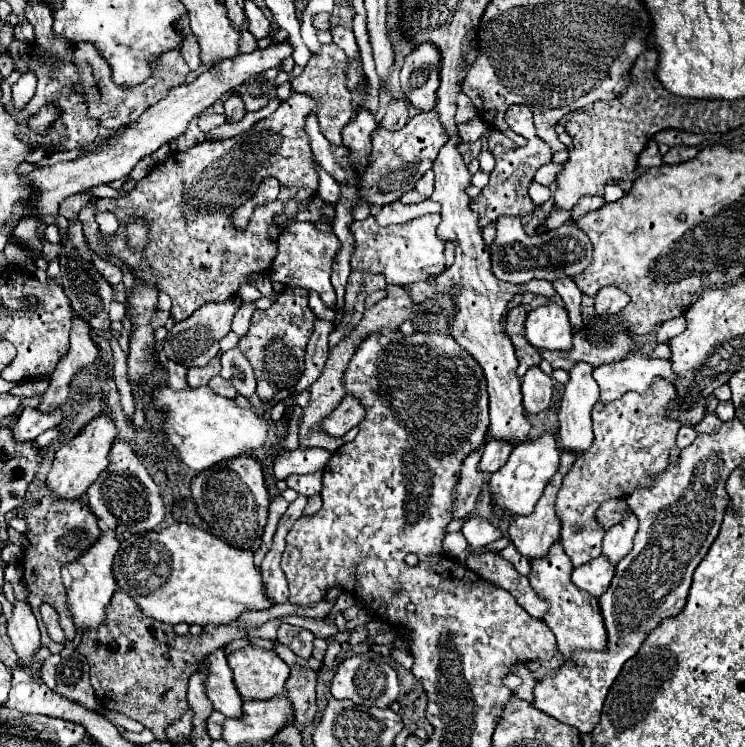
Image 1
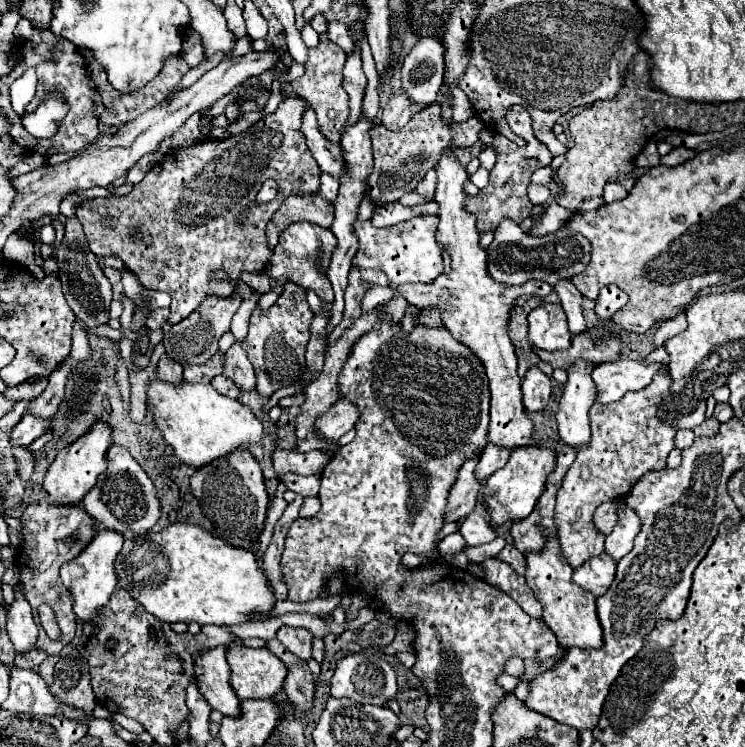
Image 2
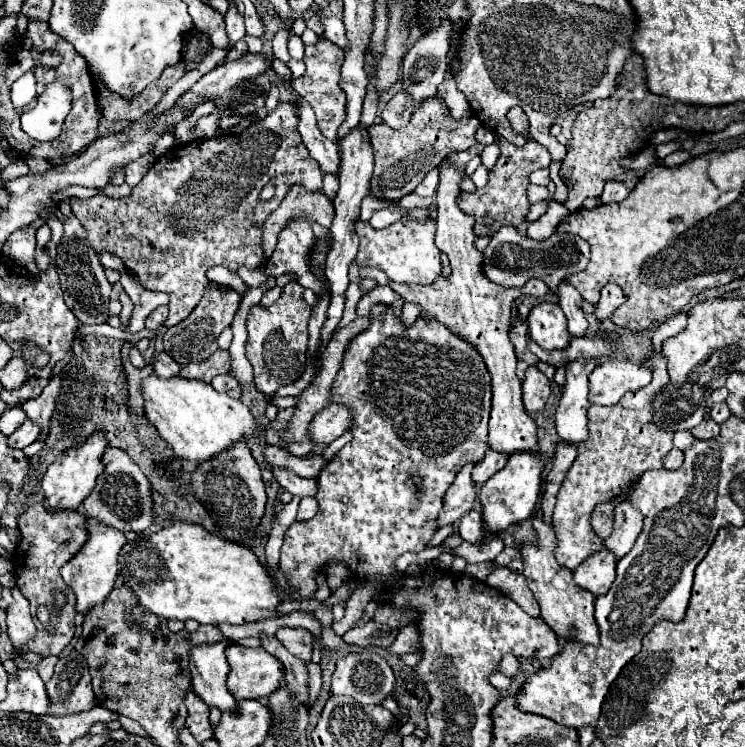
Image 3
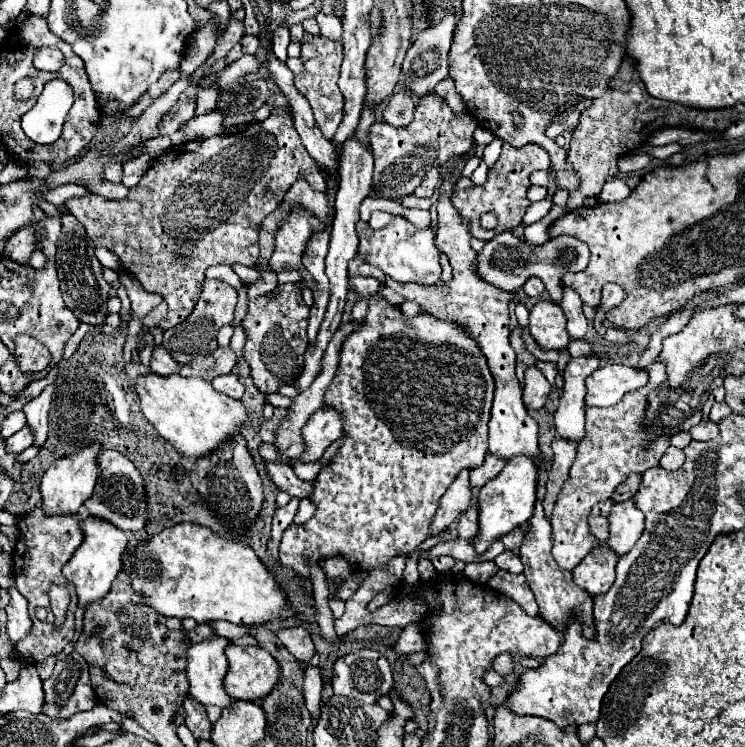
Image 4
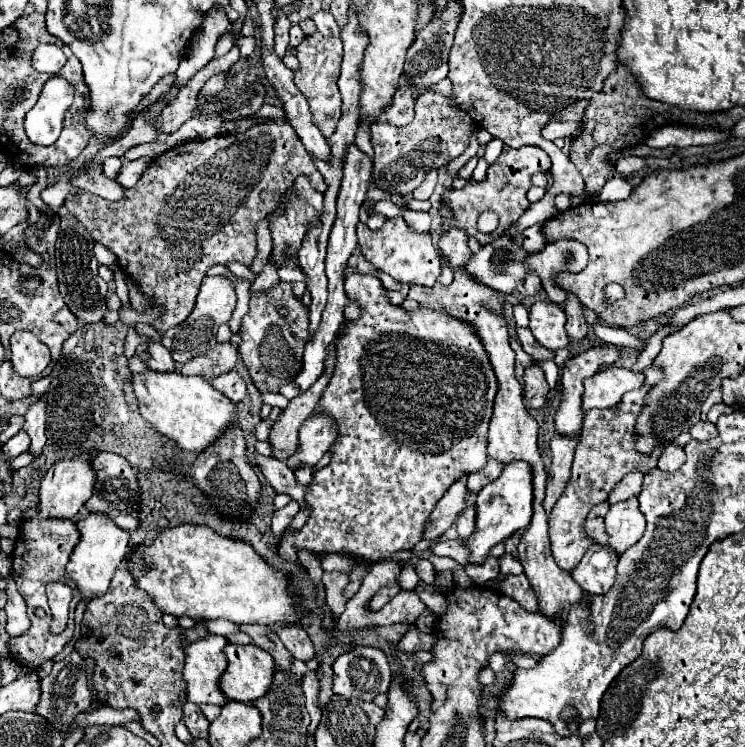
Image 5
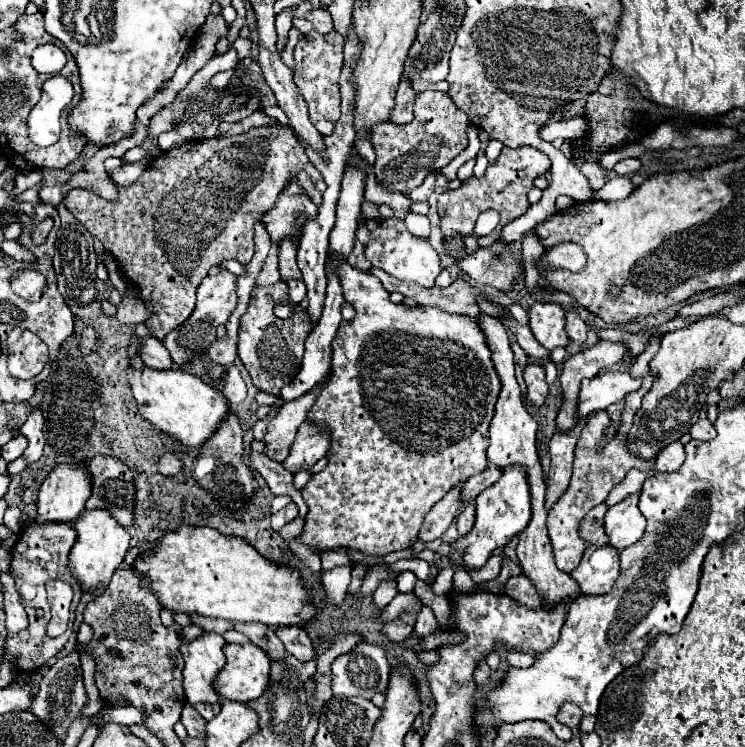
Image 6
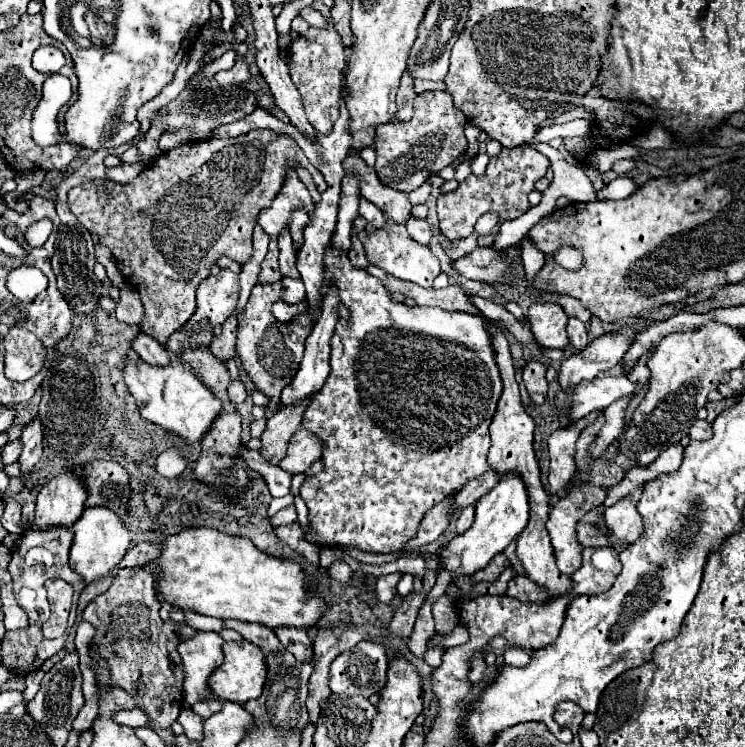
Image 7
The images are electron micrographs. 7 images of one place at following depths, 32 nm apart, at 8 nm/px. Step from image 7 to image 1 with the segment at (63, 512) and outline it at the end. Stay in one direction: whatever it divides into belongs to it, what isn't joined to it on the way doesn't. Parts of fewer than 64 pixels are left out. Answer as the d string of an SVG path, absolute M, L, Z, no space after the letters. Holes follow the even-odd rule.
M102 414L102 416L94 418L82 430L82 434L78 434L64 448L60 448L56 452L56 458L54 458L48 478L46 478L46 486L52 492L52 498L58 498L58 500L60 498L62 500L82 498L84 492L90 488L90 484L94 484L96 476L100 476L100 472L104 472L104 468L108 468L108 454L114 444L114 436L116 436L114 422Z

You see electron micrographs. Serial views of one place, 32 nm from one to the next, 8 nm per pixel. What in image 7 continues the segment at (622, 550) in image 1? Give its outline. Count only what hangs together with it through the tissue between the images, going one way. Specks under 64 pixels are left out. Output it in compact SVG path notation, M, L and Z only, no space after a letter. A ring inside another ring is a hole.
M642 486L630 492L628 496L624 496L622 500L618 500L614 506L606 508L604 520L610 528L608 540L612 546L628 546L632 544L632 540L640 536L642 520L636 510L636 502L640 500L640 494L642 494Z

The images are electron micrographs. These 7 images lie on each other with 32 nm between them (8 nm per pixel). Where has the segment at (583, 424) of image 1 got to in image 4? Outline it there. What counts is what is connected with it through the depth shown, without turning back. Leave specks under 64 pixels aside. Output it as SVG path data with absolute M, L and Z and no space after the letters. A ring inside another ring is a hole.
M606 352L604 356L578 356L570 360L564 368L564 390L560 398L560 406L554 414L556 432L566 440L582 440L584 438L584 414L586 414L586 378L602 364L602 360L610 360L614 354Z

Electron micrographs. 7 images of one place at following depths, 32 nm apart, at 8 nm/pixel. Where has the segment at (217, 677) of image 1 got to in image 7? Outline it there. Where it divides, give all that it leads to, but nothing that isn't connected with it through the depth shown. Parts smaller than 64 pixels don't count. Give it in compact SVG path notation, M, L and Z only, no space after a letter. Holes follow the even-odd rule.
M198 632L178 644L178 654L184 662L184 706L190 708L196 700L214 698L208 692L210 674L222 664L222 636L218 632Z

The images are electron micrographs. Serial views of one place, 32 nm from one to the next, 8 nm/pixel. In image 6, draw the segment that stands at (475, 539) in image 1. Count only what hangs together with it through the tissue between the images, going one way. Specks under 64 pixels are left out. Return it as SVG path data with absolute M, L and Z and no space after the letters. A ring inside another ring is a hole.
M468 504L462 510L462 514L456 520L456 526L458 526L458 534L460 536L464 536L468 530L472 530L472 526L474 526L474 504Z

